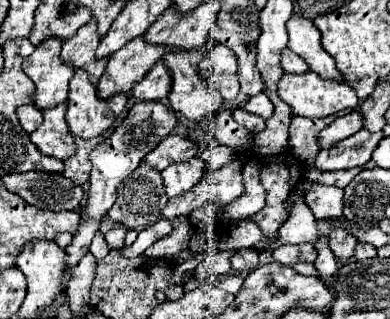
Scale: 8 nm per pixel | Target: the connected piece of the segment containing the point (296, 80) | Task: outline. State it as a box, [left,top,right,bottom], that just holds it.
[278,70,358,118]

